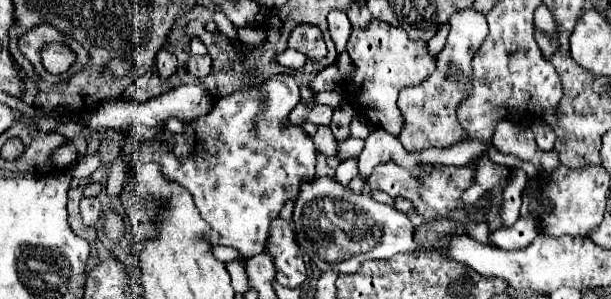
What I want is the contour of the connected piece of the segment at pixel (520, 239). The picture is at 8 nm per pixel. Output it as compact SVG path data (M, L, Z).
M520 217L514 227L508 229L500 229L494 231L490 235L490 239L496 243L496 247L500 249L508 249L508 251L516 251L516 249L524 249L528 247L528 243L532 243L532 239L538 235L538 223L536 219L524 219Z

